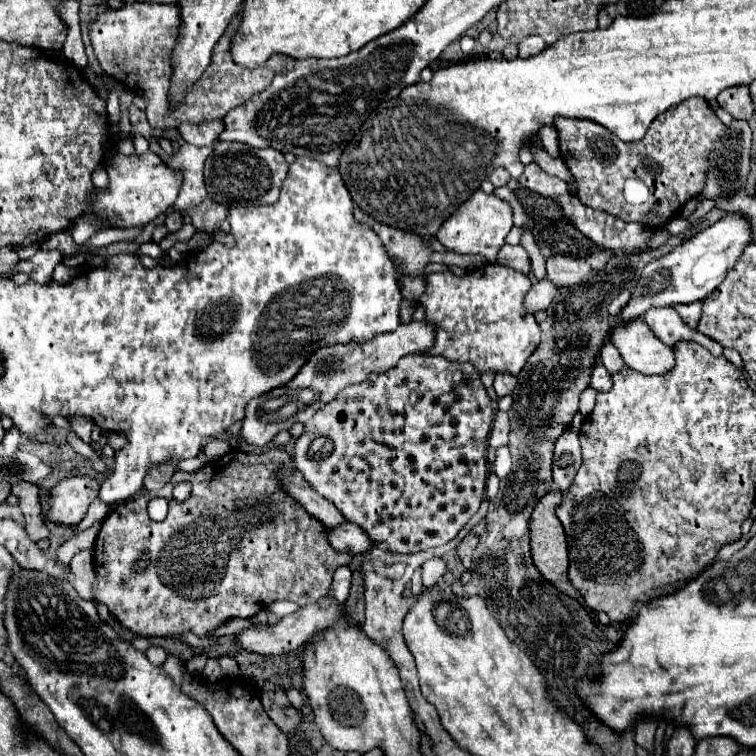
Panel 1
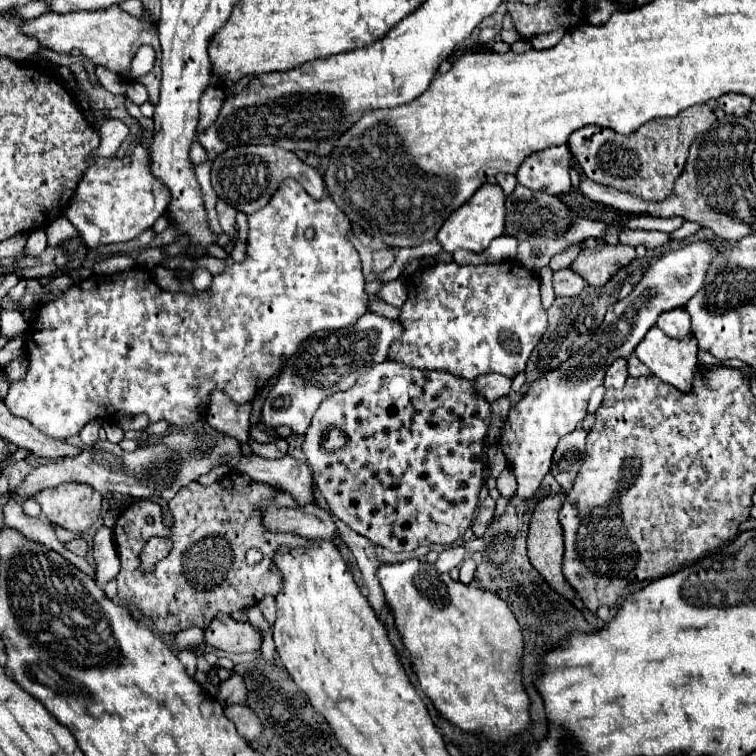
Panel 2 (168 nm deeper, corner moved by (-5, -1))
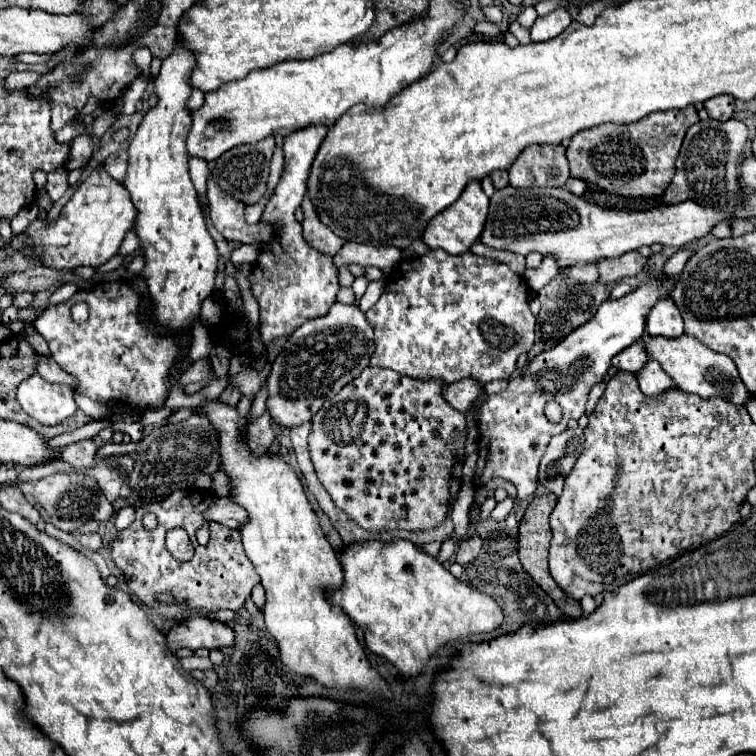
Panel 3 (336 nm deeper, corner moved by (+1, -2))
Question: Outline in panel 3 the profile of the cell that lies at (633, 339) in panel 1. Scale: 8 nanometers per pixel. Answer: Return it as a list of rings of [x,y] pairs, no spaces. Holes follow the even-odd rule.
[[[645,334],[641,338],[641,344],[647,352],[647,356],[661,364],[665,374],[675,382],[675,386],[687,394],[697,394],[701,398],[721,396],[737,406],[743,406],[745,400],[751,396],[749,390],[741,384],[739,372],[731,358],[725,358],[723,354],[717,354],[709,348],[703,348],[699,340],[693,340],[691,336],[683,334],[679,338],[661,338],[661,336],[649,336]]]

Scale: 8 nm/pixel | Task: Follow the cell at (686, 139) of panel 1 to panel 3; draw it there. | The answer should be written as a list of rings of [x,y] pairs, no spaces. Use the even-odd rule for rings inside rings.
[[[689,106],[685,112],[655,112],[637,124],[603,124],[601,128],[581,130],[569,140],[567,146],[571,176],[595,184],[609,194],[657,198],[665,192],[673,178],[675,160],[687,128],[697,122],[697,110],[695,106]]]

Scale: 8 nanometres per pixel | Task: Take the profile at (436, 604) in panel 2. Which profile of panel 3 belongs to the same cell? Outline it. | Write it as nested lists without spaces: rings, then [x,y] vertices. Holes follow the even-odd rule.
[[[395,540],[393,544],[353,544],[339,554],[339,560],[345,572],[345,584],[331,594],[329,602],[341,606],[345,614],[365,630],[367,648],[389,660],[405,678],[419,678],[429,664],[431,654],[437,654],[443,646],[473,634],[493,632],[503,624],[503,610],[491,596],[465,586],[433,556],[421,552],[407,540]]]

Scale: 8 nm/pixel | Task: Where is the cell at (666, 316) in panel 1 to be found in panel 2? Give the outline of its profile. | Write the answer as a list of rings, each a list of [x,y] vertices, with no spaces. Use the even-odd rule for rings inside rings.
[[[683,307],[671,309],[671,311],[663,313],[663,315],[659,315],[657,327],[659,327],[661,331],[665,331],[665,333],[667,333],[669,337],[673,337],[673,339],[681,339],[681,337],[685,337],[687,333],[690,334],[690,315]]]

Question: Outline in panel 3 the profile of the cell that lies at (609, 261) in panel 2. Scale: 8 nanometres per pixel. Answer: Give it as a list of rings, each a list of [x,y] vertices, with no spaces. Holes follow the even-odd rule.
[[[629,252],[625,256],[617,256],[613,260],[597,260],[599,282],[601,284],[615,284],[627,276],[635,276],[643,266],[645,260],[639,252]]]

